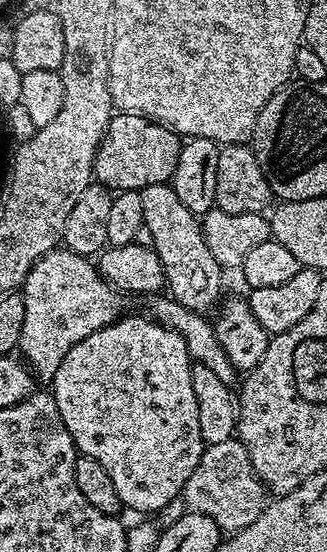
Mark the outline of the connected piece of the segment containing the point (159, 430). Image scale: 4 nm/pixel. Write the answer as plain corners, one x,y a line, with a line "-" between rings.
145,314
129,315
92,333
92,337
84,337
84,341
60,361
60,369
56,369
56,377
52,380
56,409
60,409
64,425
68,425
75,448
104,465
116,485
116,493
123,497
178,497
188,477
192,477
192,469
200,465
204,450
196,393
192,390
192,360
188,345
180,333
163,323

